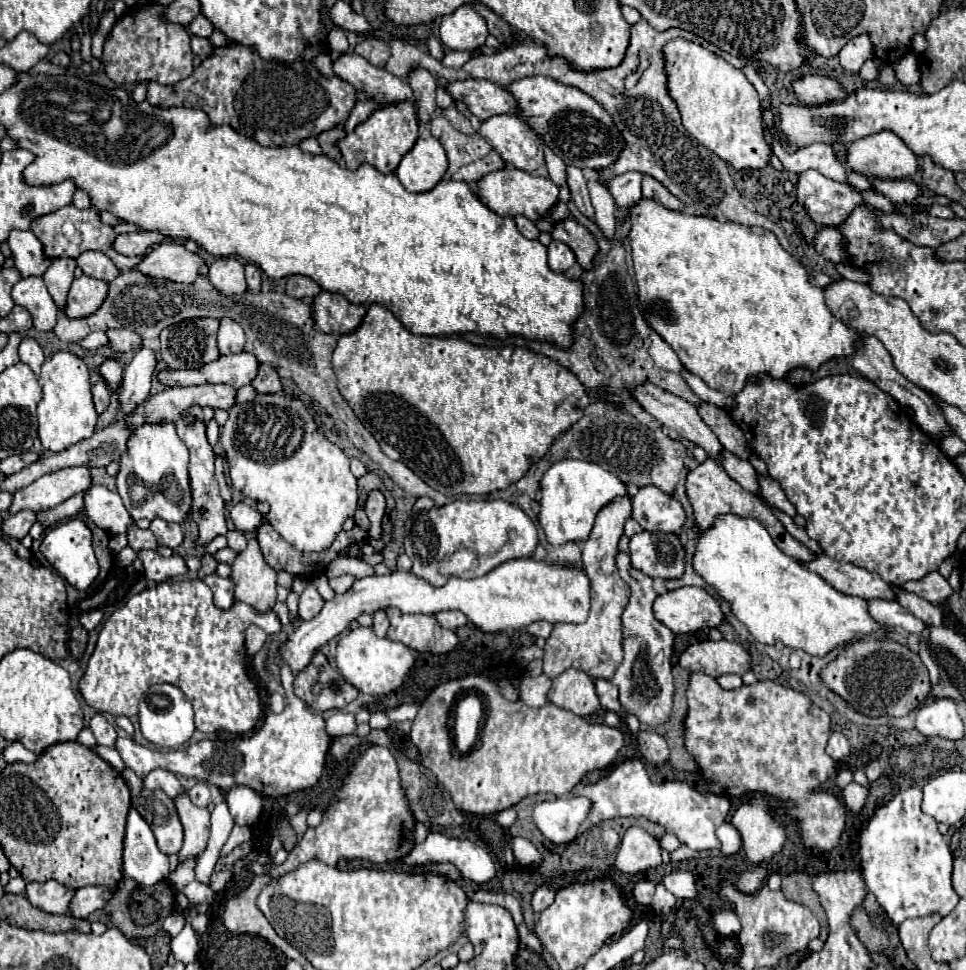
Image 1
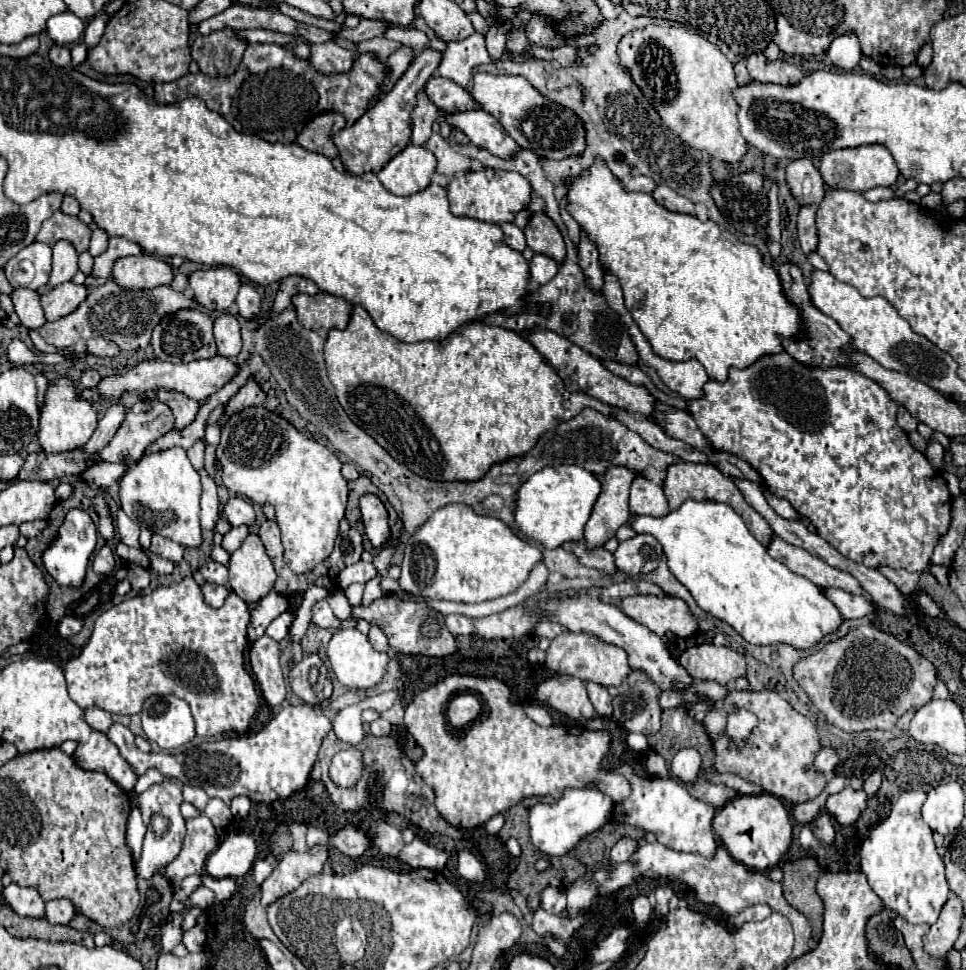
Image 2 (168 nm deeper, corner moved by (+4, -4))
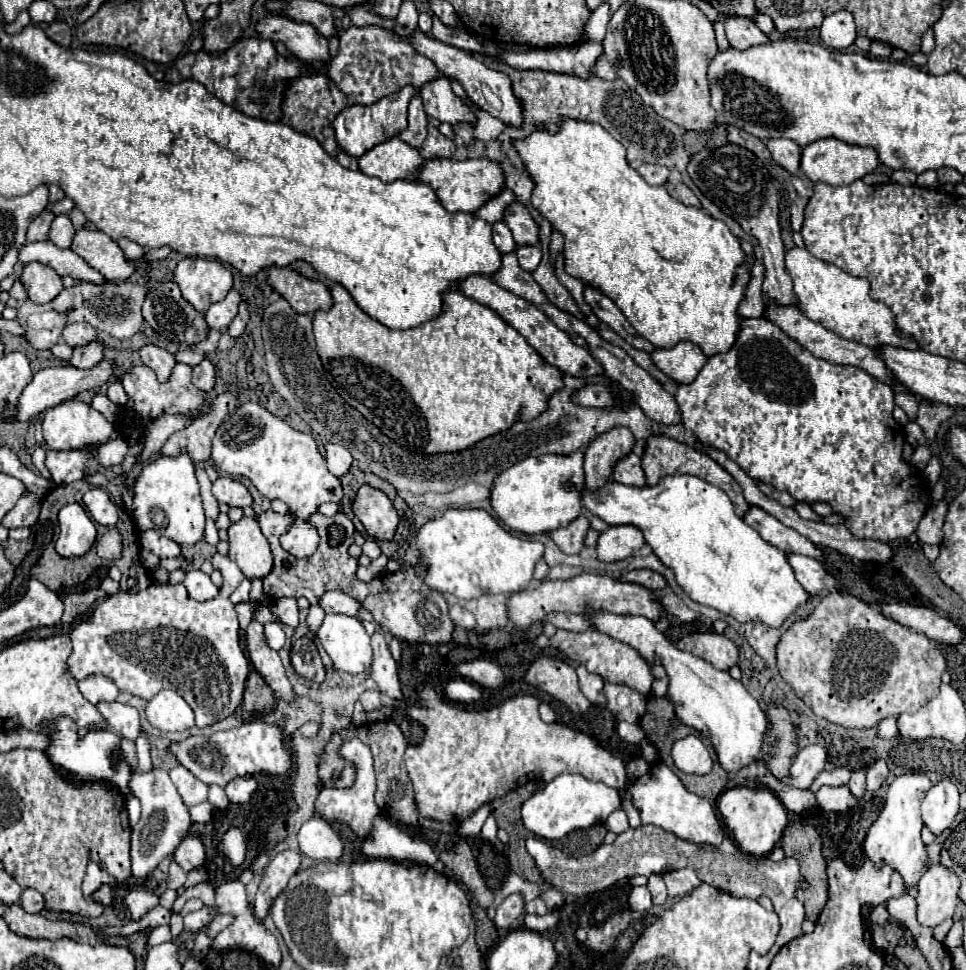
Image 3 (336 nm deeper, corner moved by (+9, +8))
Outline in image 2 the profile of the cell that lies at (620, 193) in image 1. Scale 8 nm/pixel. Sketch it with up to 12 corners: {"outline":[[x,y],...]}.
{"outline":[[634,176],[624,184],[626,192],[652,192],[656,182]]}

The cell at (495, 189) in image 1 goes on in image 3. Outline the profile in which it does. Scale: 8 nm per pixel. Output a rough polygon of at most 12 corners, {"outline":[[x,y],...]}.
{"outline":[[431,158],[417,180],[447,212],[477,212],[503,190],[487,158]]}

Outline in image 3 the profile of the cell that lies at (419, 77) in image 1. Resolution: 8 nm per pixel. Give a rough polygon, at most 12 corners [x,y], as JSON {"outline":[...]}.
{"outline":[[419,96],[409,104],[409,128],[399,138],[419,148],[427,138],[427,114]]}

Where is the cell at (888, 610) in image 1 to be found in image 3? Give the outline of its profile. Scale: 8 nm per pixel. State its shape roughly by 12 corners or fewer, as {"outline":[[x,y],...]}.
{"outline":[[787,554],[797,582],[809,594],[823,590],[825,568],[803,554]]}

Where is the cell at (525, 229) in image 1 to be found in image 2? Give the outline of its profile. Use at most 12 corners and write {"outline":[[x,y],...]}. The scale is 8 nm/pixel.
{"outline":[[512,222],[502,224],[504,240],[518,252],[526,250],[524,232]]}

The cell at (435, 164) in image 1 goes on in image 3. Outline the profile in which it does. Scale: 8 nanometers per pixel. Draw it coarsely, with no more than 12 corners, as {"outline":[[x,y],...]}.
{"outline":[[397,136],[359,158],[383,182],[417,174],[423,158]]}

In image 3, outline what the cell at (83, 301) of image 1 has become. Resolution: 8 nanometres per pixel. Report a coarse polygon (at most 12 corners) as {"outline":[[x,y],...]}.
{"outline":[[39,262],[23,266],[19,280],[29,300],[51,302],[61,276]]}

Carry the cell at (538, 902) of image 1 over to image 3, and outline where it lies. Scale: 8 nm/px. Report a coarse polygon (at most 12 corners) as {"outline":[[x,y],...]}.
{"outline":[[547,888],[541,898],[549,910],[565,904],[557,888]]}

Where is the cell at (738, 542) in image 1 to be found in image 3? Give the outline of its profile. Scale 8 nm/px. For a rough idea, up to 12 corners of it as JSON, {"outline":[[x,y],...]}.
{"outline":[[691,474],[581,490],[691,600],[779,628],[809,598],[783,550]]}

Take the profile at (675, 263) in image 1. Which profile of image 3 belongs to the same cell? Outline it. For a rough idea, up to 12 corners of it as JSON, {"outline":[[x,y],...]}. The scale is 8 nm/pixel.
{"outline":[[563,118],[513,148],[565,272],[707,356],[751,278],[725,222]]}

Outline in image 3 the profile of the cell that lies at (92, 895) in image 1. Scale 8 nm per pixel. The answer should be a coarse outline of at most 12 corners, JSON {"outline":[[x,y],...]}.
{"outline":[[25,888],[19,904],[25,912],[43,910],[43,896]]}

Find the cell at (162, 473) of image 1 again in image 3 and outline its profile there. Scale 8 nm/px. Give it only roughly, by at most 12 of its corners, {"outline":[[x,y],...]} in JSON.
{"outline":[[159,456],[135,482],[131,518],[179,546],[203,538],[193,460]]}

